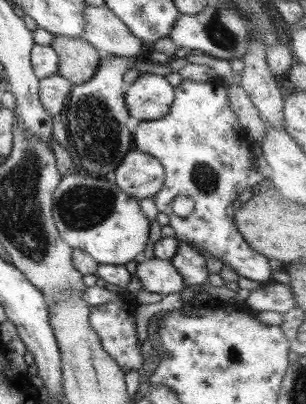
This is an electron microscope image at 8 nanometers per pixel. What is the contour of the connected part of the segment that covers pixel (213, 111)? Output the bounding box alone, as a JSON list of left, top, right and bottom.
[132,79,272,283]

